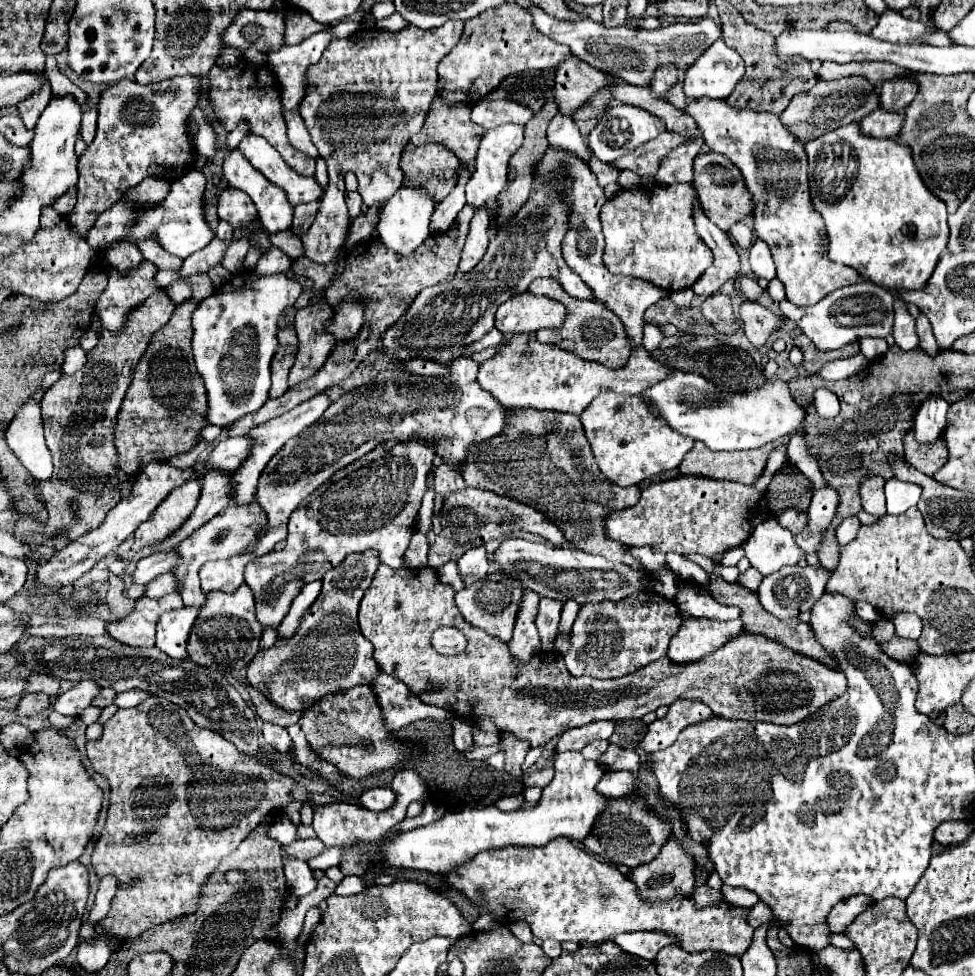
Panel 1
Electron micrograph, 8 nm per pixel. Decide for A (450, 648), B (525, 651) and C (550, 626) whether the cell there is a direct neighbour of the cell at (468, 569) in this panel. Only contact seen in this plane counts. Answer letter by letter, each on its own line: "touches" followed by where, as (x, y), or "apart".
A: apart
B: apart
C: apart

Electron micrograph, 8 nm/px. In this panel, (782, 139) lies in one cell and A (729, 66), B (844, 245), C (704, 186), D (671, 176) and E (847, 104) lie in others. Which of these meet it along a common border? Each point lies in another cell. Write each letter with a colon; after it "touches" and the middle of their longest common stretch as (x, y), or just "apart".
A: touches (709, 97)
B: touches (823, 220)
C: touches (741, 175)
D: touches (703, 142)
E: touches (788, 131)

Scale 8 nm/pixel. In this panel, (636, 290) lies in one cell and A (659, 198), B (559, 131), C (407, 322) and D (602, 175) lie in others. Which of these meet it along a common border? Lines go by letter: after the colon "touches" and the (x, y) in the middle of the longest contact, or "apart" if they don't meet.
A: touches (618, 273)
B: touches (570, 152)
C: touches (567, 230)
D: touches (594, 176)

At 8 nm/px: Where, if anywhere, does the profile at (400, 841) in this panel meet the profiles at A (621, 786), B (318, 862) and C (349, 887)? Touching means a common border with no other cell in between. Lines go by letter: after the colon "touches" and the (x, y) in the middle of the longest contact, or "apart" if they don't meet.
A: touches (597, 782)
B: touches (341, 857)
C: touches (353, 874)

